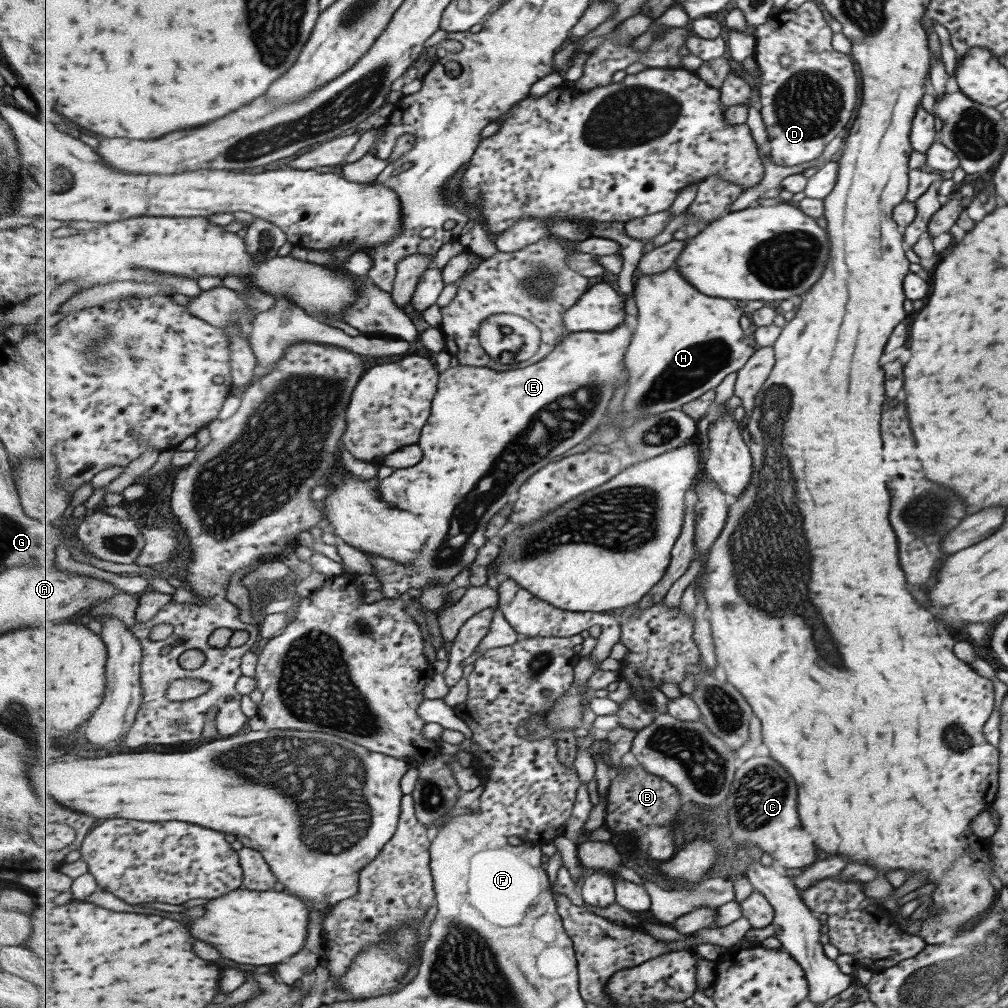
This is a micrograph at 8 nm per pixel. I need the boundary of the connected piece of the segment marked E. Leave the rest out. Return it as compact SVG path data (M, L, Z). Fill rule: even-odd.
M623 322L611 332L573 333L561 340L547 358L531 366L495 371L459 364L448 367L440 374L430 420L424 426L418 442L424 450L423 460L411 469L397 469L391 476L381 480L382 497L387 502L394 502L394 508L411 512L429 536L422 554L412 564L401 564L378 554L364 552L382 584L383 599L401 599L401 594L407 590L423 590L433 583L453 584L454 578L465 567L471 568L479 549L488 541L485 532L491 516L515 502L519 498L519 488L537 470L551 465L555 456L561 457L567 450L585 442L599 428L615 396L615 386L629 384L625 355L633 341L633 334L629 324Z

